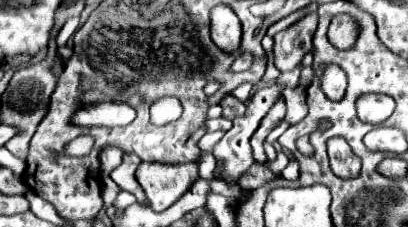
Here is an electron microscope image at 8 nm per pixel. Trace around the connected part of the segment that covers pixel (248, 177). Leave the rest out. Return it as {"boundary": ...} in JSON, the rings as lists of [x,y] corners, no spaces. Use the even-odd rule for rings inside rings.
{"boundary":[[[254,162],[254,164],[240,177],[238,181],[243,190],[254,190],[268,181],[274,179],[276,175],[266,164]]]}

